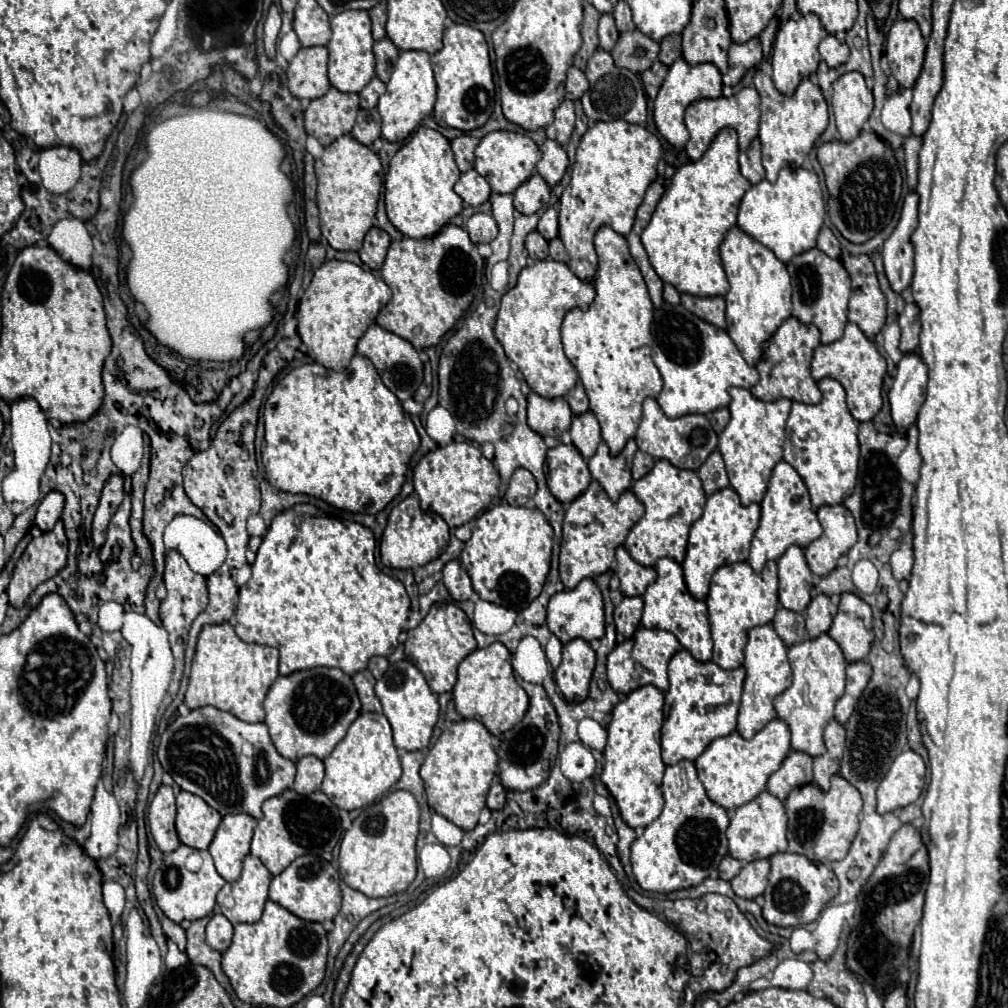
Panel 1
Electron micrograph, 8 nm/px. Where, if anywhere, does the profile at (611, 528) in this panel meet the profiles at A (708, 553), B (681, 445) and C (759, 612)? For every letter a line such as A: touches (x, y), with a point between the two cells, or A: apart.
A: apart
B: apart
C: apart

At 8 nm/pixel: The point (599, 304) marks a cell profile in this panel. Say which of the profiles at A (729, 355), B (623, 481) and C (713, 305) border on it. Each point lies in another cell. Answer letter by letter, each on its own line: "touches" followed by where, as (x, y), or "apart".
A: touches (652, 355)
B: touches (620, 451)
C: apart

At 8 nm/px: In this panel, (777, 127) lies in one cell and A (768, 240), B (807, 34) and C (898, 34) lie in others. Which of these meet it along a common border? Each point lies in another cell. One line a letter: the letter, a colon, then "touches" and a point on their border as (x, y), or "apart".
A: touches (779, 172)
B: touches (786, 93)
C: apart

